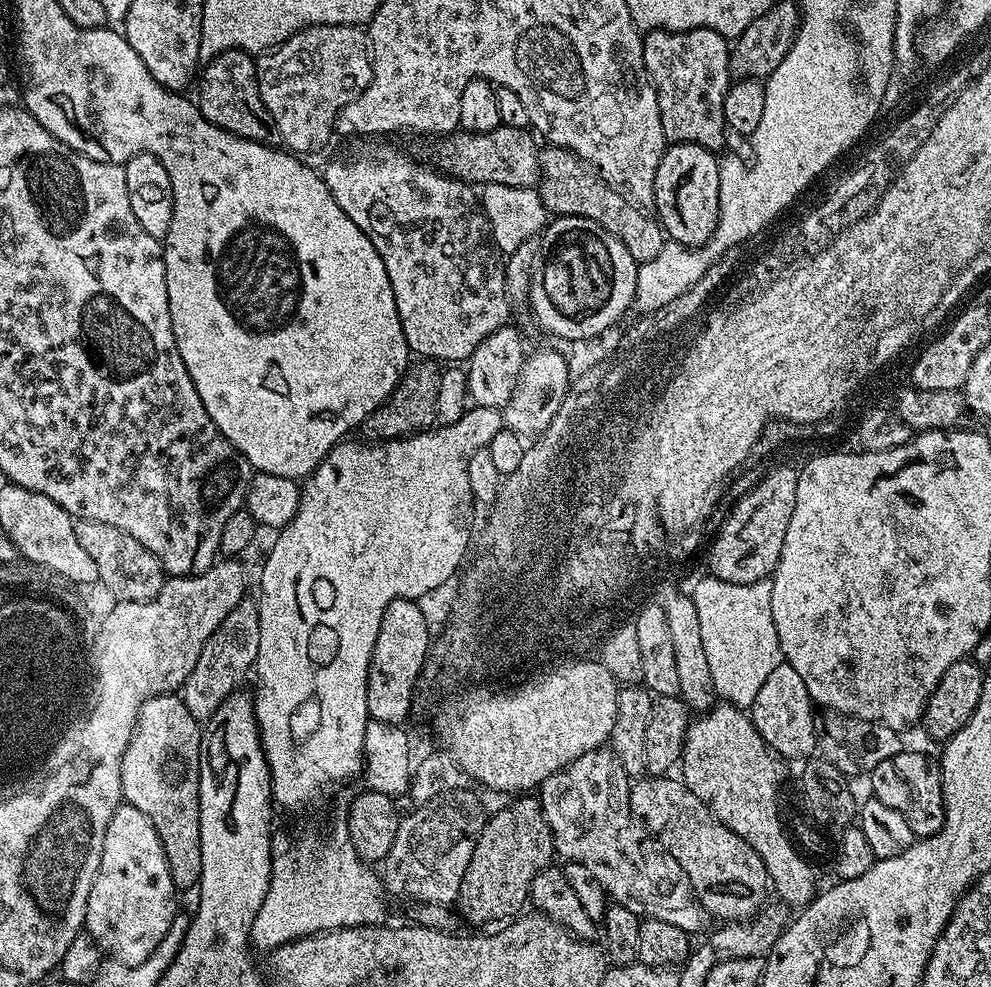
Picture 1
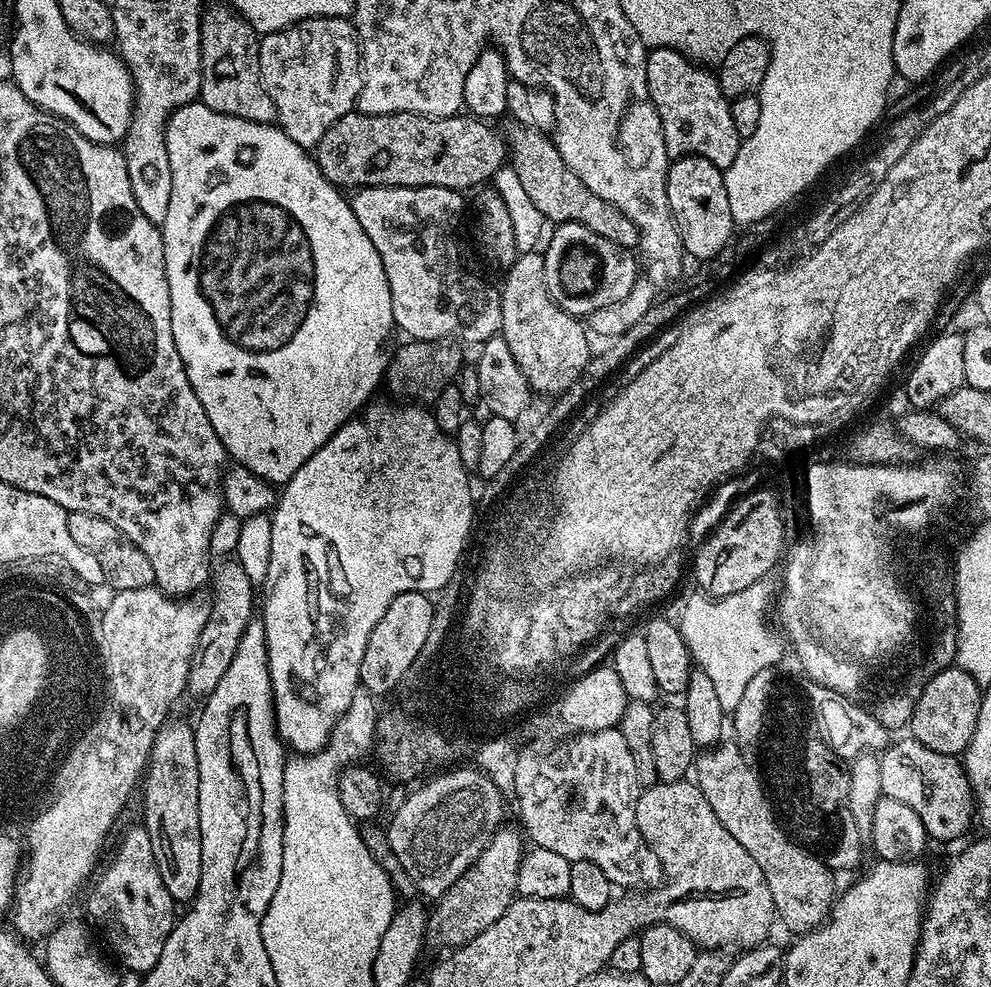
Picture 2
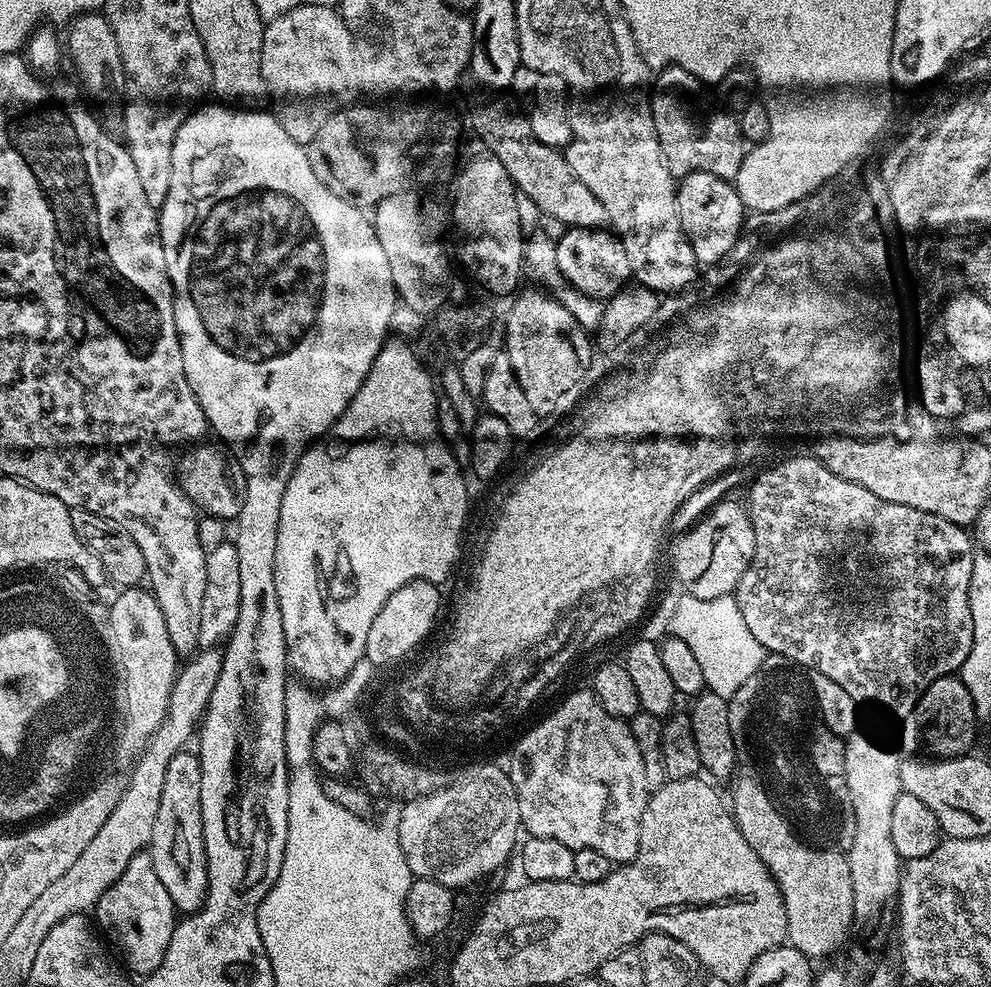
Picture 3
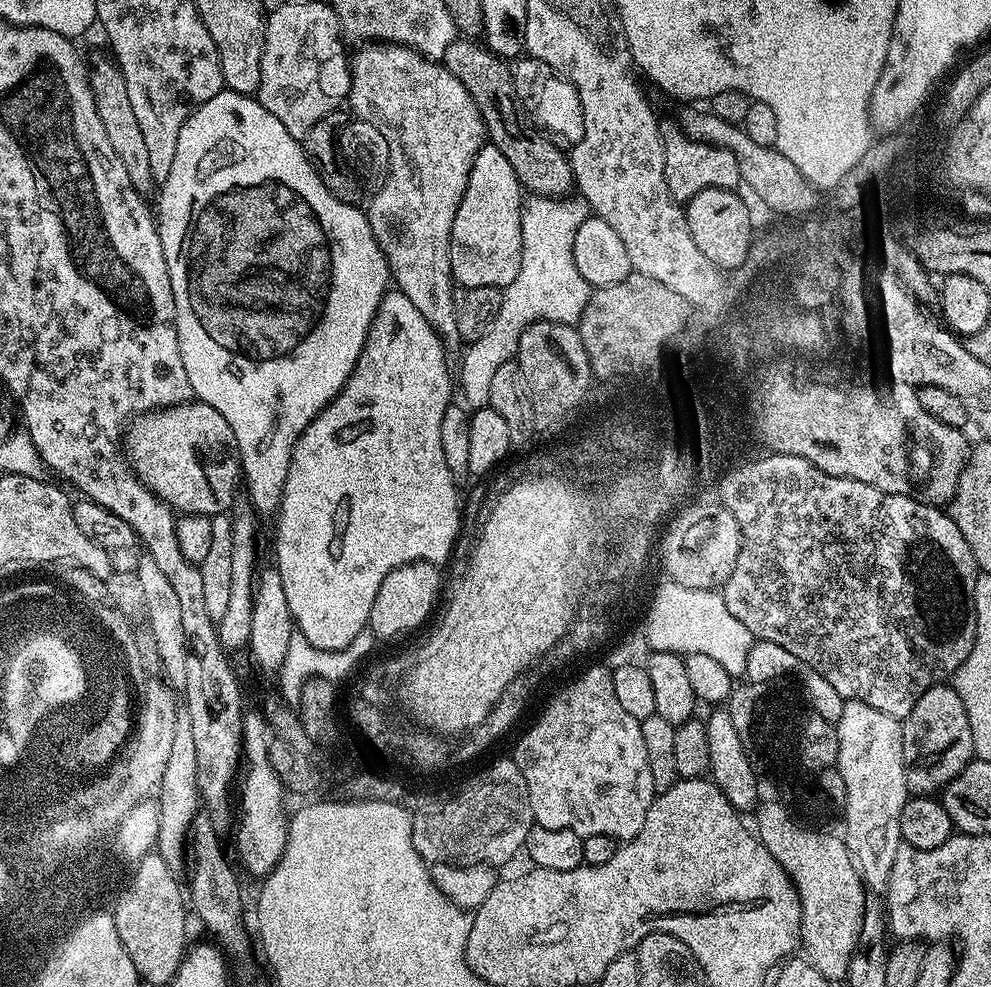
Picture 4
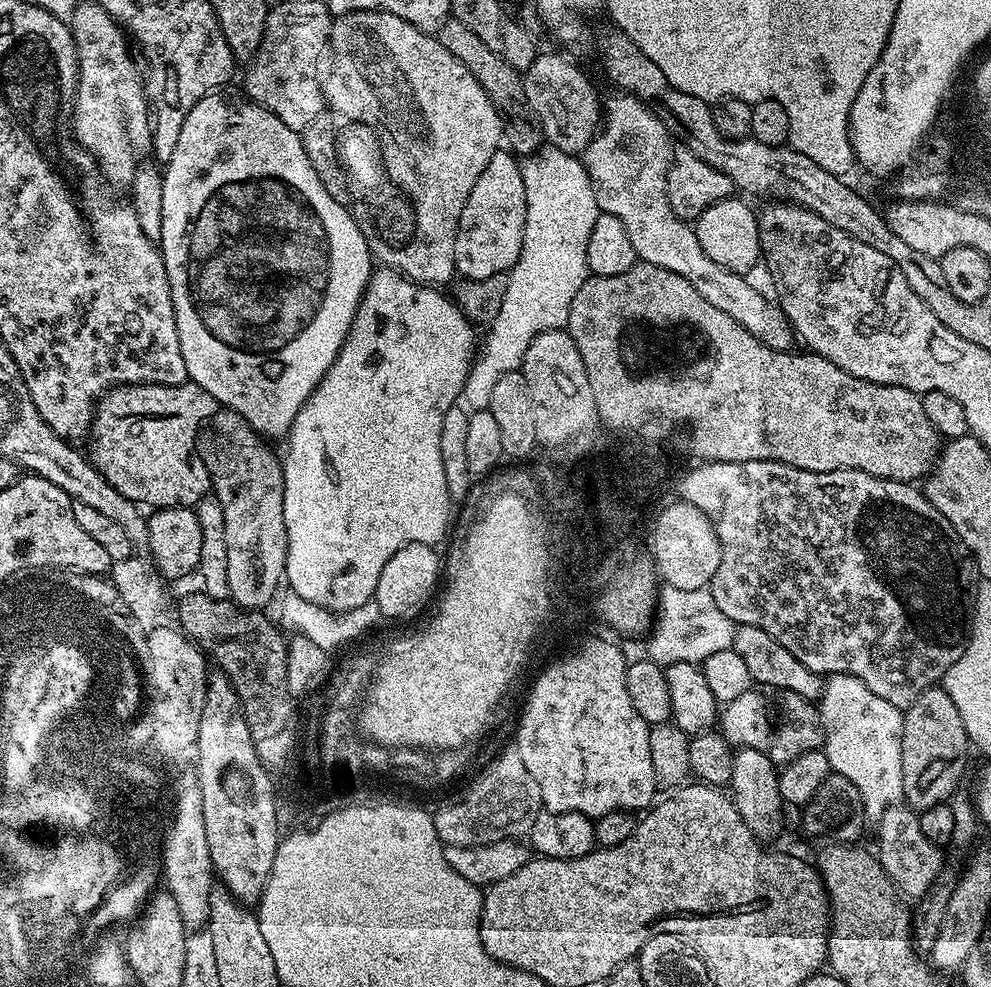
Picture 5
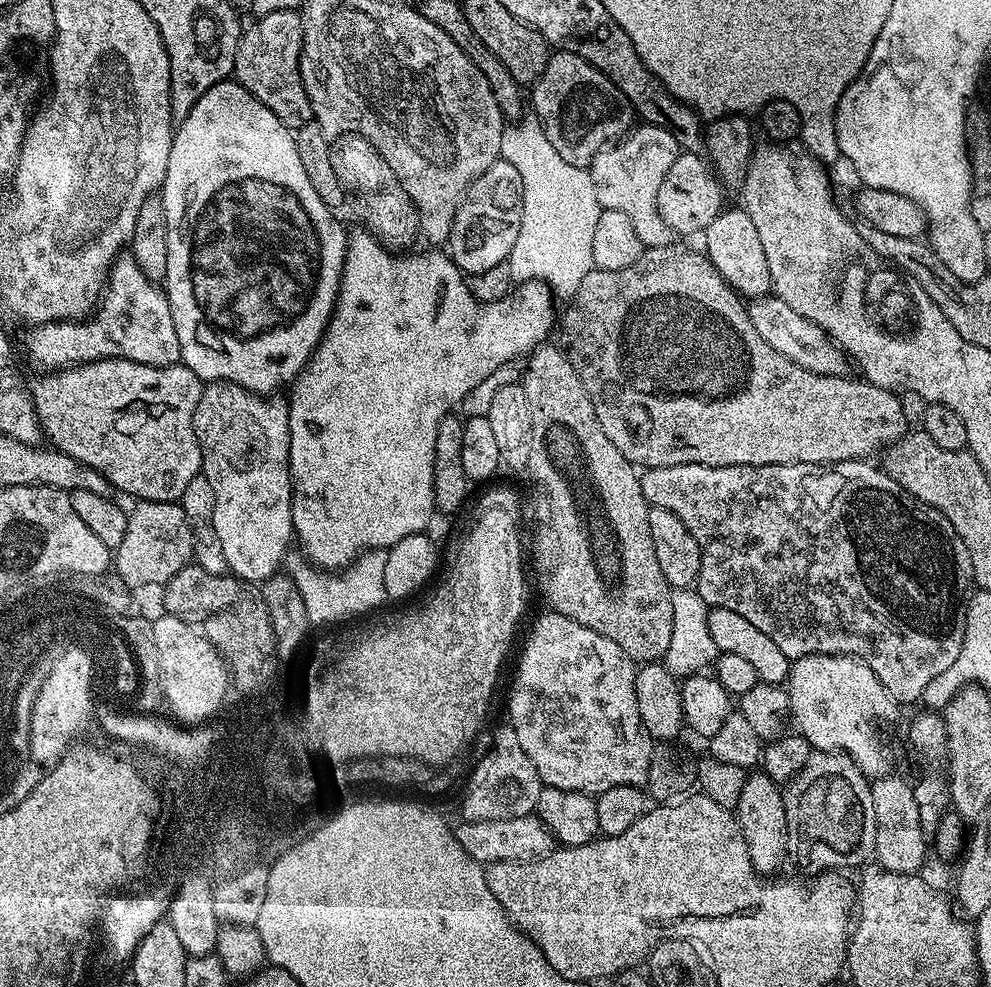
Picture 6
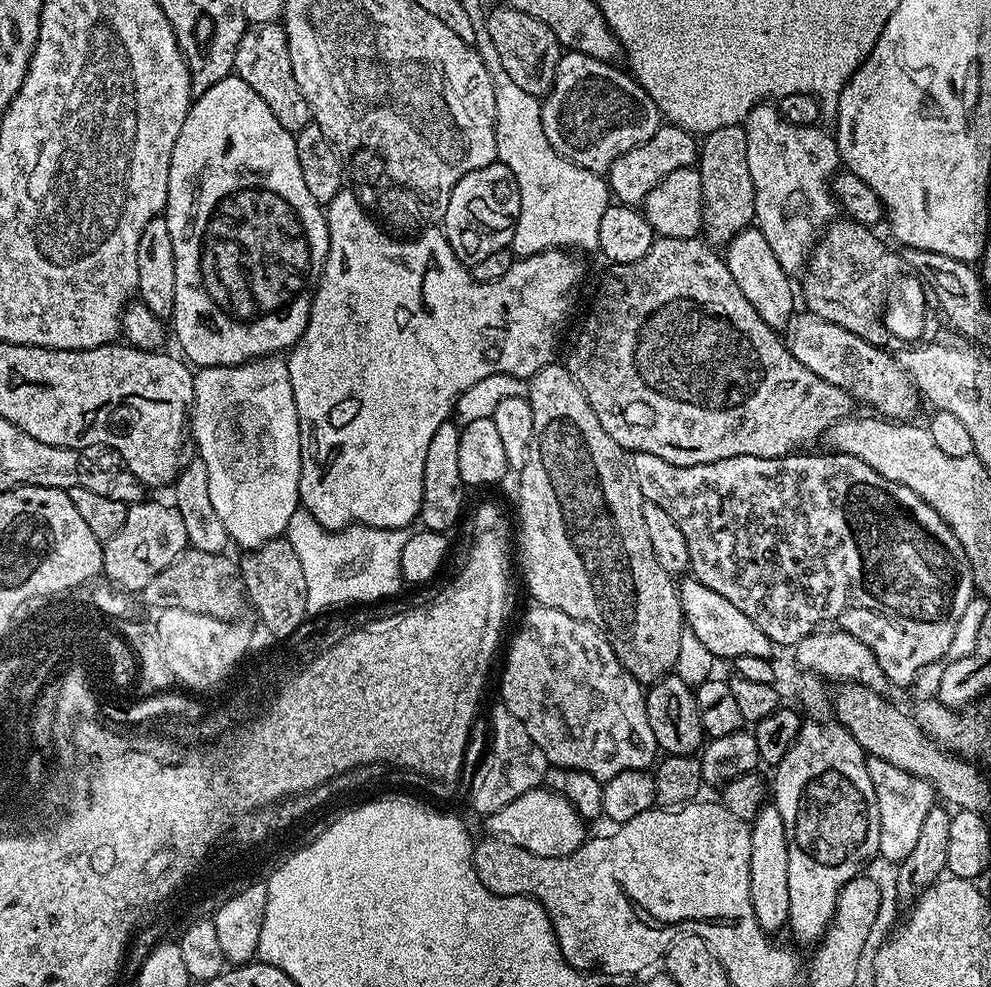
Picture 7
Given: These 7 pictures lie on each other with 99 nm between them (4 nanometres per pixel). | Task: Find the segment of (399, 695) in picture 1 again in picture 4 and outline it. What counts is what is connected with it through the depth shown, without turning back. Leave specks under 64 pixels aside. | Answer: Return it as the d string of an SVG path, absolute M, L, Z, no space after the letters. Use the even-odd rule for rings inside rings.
M416 560L412 564L403 564L394 570L390 570L390 574L386 574L386 578L382 578L382 586L378 586L378 598L374 598L374 606L370 610L370 618L368 619L368 628L376 638L381 641L392 640L395 636L403 637L405 632L416 624L421 618L433 615L433 609L437 606L441 599L440 586L442 590L442 578L440 582L441 569L437 565L426 562L425 560Z

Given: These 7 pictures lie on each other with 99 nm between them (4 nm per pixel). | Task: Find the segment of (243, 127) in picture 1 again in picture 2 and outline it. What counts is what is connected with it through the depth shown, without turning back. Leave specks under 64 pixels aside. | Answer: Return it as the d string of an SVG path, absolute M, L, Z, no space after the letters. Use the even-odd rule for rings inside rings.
M227 3L203 9L200 17L200 79L199 103L250 122L270 124L276 120L276 107L260 77L260 36L248 21Z

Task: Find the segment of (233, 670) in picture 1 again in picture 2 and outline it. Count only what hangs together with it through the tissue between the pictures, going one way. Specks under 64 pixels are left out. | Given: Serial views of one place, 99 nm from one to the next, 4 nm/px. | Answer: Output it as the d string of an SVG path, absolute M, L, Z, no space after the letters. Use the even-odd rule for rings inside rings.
M234 558L225 559L217 563L210 576L210 618L206 618L206 626L202 626L202 634L196 643L194 658L192 659L192 669L188 675L187 695L207 698L218 686L218 681L222 674L226 674L226 669L230 666L230 661L238 650L238 642L242 642L242 630L254 618L252 612L252 602L254 600L254 586L250 578L246 575L246 570Z

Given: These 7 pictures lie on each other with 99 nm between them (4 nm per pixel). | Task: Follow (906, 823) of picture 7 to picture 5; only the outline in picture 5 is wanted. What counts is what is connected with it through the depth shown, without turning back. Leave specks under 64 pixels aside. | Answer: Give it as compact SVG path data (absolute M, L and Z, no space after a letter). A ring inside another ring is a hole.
M903 803L892 805L880 815L876 836L880 839L878 859L886 874L892 880L892 885L901 897L912 902L927 896L932 884L945 867L946 861L941 849L926 838L920 829L919 815Z

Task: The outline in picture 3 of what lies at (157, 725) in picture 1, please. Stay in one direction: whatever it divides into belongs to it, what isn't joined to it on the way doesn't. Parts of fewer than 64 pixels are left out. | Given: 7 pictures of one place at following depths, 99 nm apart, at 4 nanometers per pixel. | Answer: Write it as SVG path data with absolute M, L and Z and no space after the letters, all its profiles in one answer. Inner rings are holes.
M182 750L170 758L170 766L166 766L166 782L162 782L162 802L158 802L158 818L154 818L154 834L150 851L154 862L154 874L162 886L166 886L166 894L170 894L170 902L174 902L177 913L191 914L204 907L208 896L208 862L204 849L204 831L202 830L202 766L200 757L195 751Z

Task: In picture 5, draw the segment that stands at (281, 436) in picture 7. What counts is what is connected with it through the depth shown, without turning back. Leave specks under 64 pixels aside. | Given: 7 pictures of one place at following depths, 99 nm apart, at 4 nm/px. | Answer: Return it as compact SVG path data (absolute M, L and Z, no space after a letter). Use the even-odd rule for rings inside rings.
M217 411L210 421L216 431L220 449L216 461L211 461L211 491L222 502L222 518L226 518L226 570L230 573L228 595L233 604L241 610L264 610L271 602L276 587L285 579L284 567L288 557L286 542L286 522L282 502L284 501L284 465L281 457L272 453L267 439L252 429L237 412Z

